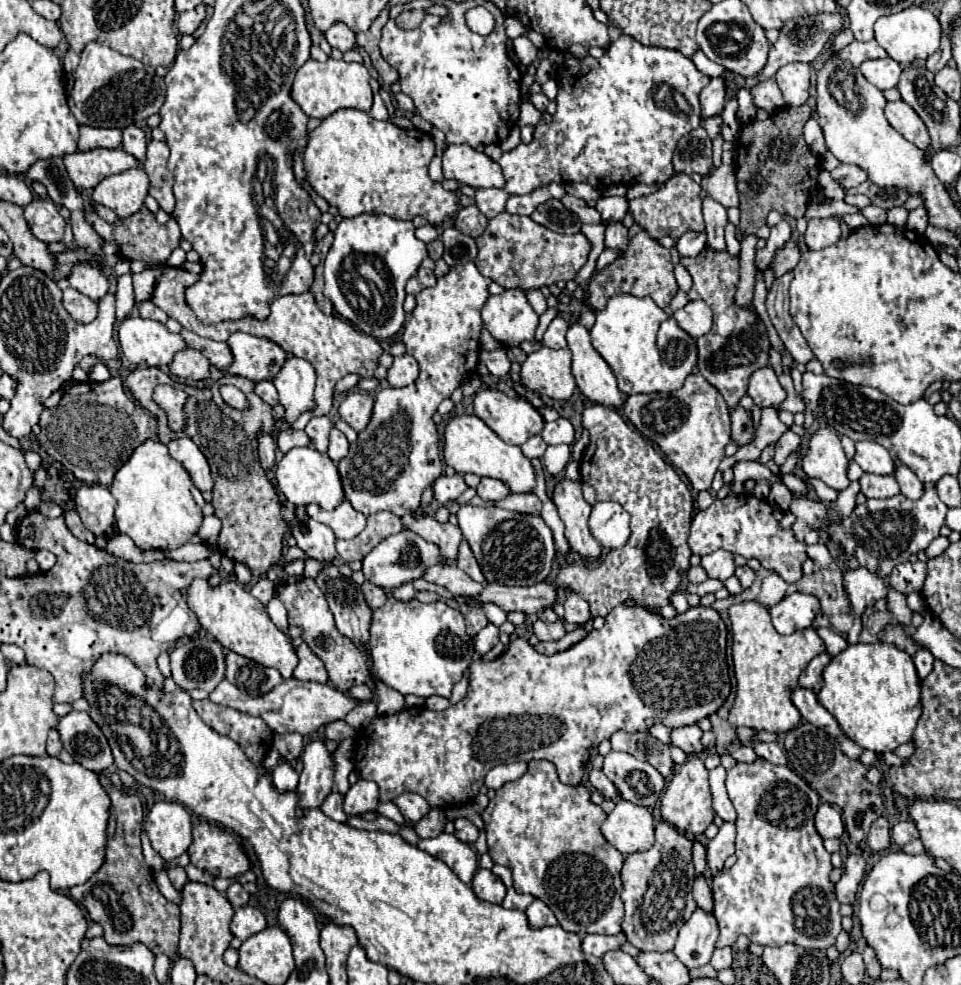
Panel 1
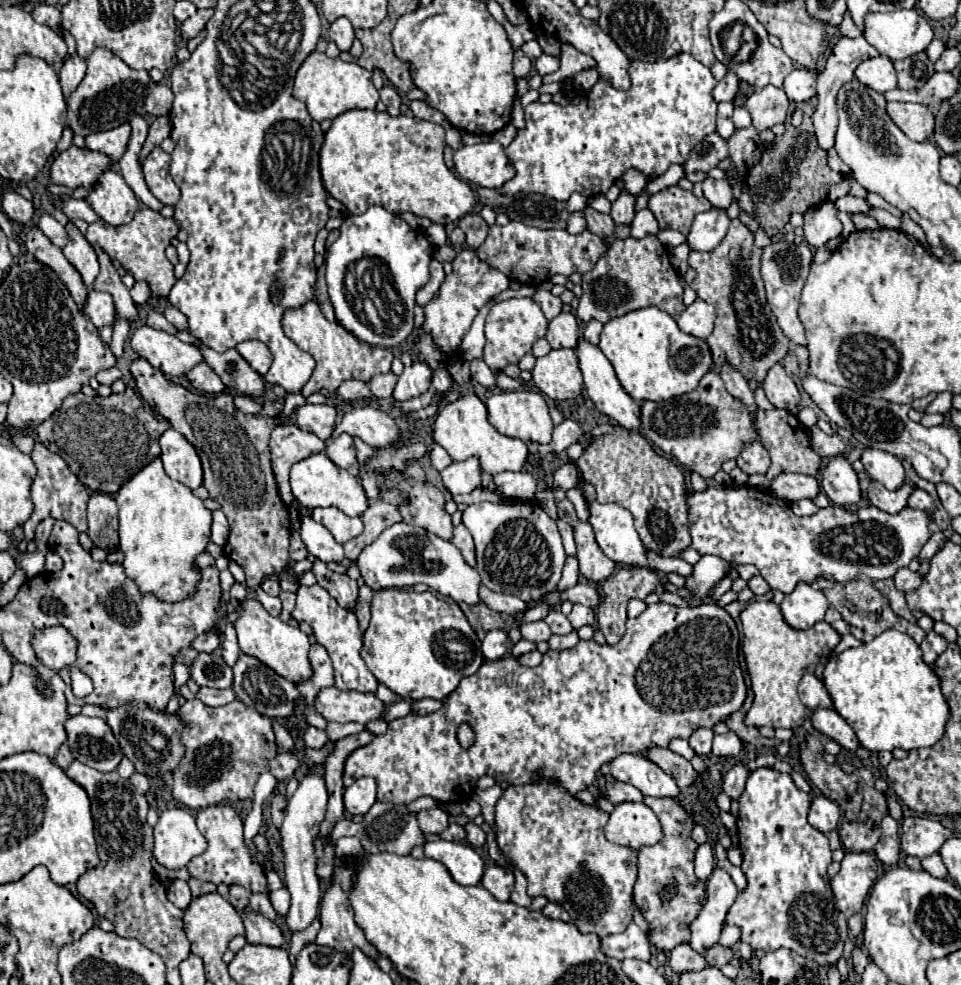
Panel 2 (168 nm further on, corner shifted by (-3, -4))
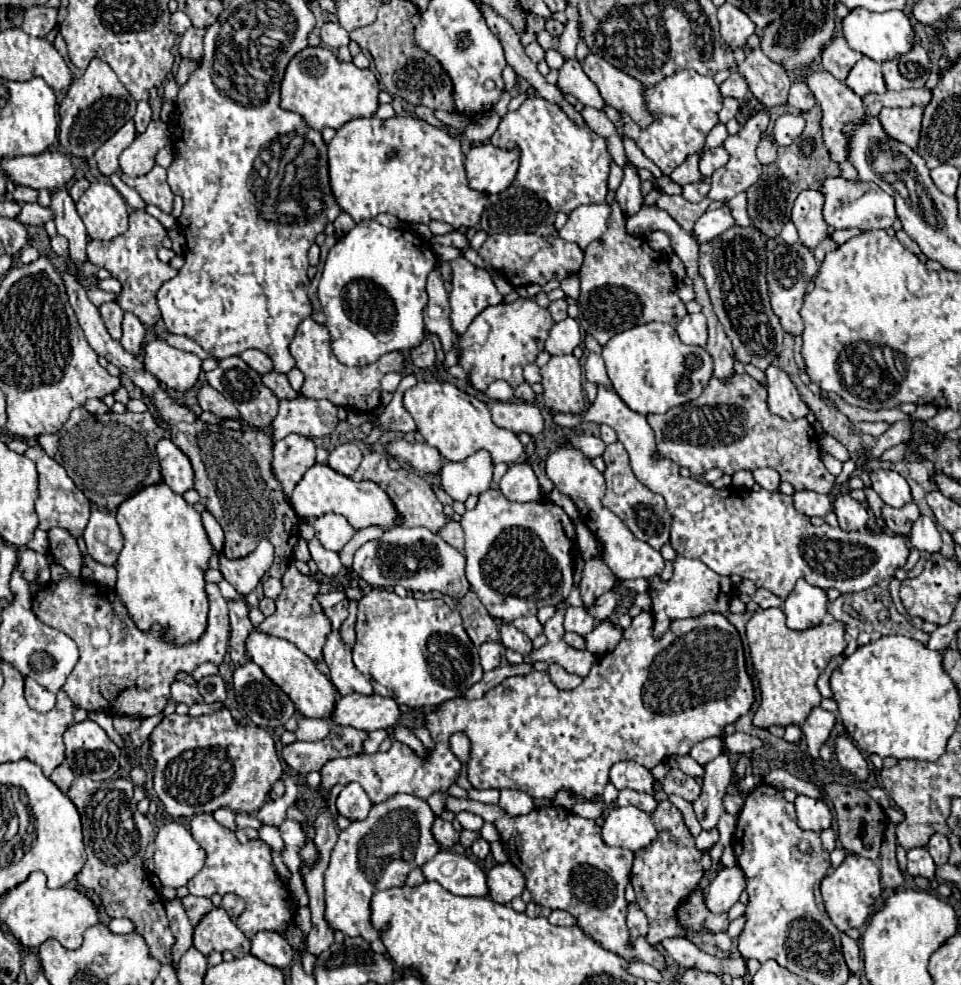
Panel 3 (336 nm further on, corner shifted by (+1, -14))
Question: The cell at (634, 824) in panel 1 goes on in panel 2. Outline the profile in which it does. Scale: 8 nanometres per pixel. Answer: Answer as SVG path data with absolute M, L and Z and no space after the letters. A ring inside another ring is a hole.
M622 802L610 814L608 824L604 826L604 834L614 844L640 850L642 846L654 846L656 842L660 842L662 828L660 828L660 822L658 822L656 814L646 804L642 804L642 802Z

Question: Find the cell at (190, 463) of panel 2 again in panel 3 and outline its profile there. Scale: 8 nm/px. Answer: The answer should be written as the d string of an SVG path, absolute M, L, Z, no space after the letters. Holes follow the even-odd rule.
M168 438L156 444L156 454L160 460L160 472L164 482L178 494L184 494L194 486L194 472L188 456Z

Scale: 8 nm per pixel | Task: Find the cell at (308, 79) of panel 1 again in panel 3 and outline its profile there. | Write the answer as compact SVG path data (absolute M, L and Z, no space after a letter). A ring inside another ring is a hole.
M306 46L286 66L280 84L280 108L304 116L314 130L338 130L354 118L374 116L378 110L378 80L370 68L356 68L352 62L340 62L336 52L326 46Z

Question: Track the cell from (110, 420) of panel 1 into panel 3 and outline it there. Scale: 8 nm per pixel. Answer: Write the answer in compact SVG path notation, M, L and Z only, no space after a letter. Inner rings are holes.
M80 406L72 410L68 422L58 434L40 436L38 442L50 458L64 466L68 476L90 502L94 502L100 510L114 512L128 496L134 496L134 492L140 488L162 482L162 476L158 472L158 456L154 452L156 442L162 438L170 438L170 432L162 428L150 412L110 412L94 416L84 410L84 406Z

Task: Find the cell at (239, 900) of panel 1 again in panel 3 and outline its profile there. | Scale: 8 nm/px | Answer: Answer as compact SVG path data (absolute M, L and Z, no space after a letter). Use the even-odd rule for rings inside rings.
M226 894L224 900L222 900L222 908L230 914L230 918L238 918L238 916L244 912L246 904L244 904L244 900L242 900L240 896L236 896L236 894Z

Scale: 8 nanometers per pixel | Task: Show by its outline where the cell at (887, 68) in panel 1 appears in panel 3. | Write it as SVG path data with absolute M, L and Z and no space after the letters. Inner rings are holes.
M866 56L852 66L852 70L844 82L858 96L864 96L868 92L876 92L876 94L886 92L886 84L882 78L882 66L870 58L866 58Z

